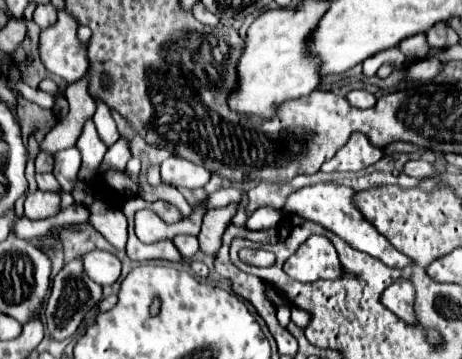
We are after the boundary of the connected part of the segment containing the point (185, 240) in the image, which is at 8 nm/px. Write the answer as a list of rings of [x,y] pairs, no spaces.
[[[175,235],[173,243],[179,249],[179,253],[183,255],[183,259],[191,259],[199,251],[197,237],[191,237],[191,235]]]

